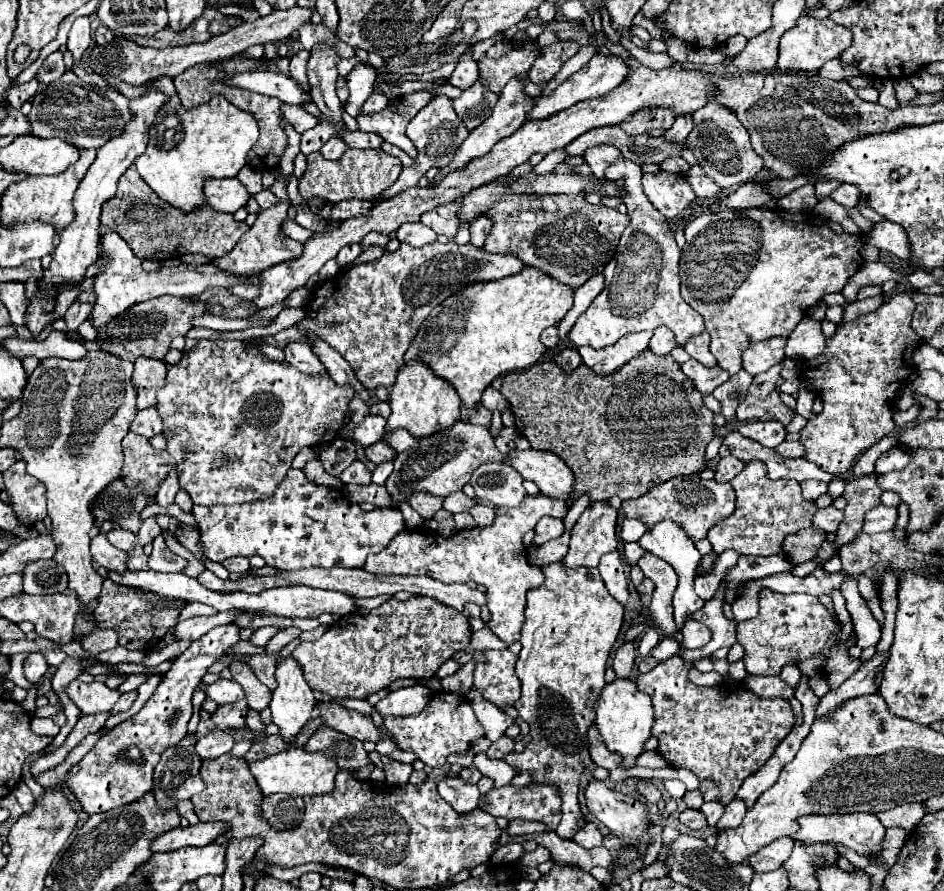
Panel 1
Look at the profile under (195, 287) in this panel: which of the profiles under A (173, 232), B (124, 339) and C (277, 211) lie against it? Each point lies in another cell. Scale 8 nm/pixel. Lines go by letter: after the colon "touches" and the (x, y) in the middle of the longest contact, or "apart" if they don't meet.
A: touches (124, 241)
B: touches (142, 302)
C: touches (233, 272)

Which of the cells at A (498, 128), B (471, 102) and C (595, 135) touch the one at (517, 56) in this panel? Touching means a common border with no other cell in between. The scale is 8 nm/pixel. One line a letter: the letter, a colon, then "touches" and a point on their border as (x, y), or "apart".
A: touches (521, 87)
B: touches (487, 87)
C: apart

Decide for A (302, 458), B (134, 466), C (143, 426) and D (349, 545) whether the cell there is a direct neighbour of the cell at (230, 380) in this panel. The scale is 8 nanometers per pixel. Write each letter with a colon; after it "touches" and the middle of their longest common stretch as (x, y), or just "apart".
A: touches (298, 452)
B: touches (172, 458)
C: touches (160, 418)
D: touches (247, 501)

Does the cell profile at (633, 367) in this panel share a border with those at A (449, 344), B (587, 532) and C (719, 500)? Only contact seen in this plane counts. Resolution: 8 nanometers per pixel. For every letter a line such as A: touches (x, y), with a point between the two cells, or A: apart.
A: touches (523, 368)
B: touches (599, 500)
C: touches (660, 484)

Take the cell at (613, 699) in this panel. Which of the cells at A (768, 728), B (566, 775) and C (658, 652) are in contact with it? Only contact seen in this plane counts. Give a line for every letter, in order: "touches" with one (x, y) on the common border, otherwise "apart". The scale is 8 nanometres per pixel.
A: touches (651, 706)
B: touches (596, 702)
C: apart

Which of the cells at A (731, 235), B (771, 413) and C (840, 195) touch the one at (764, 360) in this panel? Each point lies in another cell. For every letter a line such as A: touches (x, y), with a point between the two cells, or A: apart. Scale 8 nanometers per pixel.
A: touches (755, 343)
B: touches (767, 369)
C: apart

